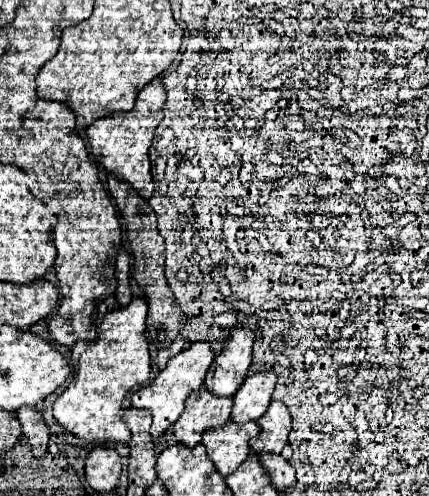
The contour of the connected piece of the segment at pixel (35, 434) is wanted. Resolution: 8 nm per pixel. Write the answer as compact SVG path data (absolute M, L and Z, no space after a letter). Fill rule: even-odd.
M20 407L18 419L22 423L22 431L26 441L32 445L32 453L35 457L41 457L47 453L48 448L48 425L44 423L40 411L32 407Z

